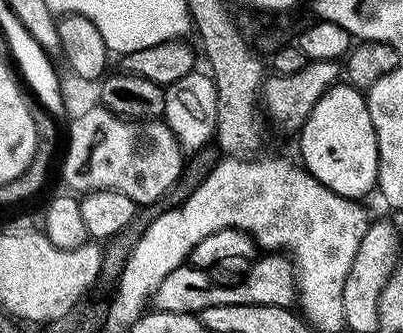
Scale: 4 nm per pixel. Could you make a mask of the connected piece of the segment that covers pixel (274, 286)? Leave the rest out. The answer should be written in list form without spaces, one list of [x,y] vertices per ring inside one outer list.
[[[262,256],[255,260],[247,273],[229,283],[219,283],[206,270],[184,263],[176,267],[172,275],[164,275],[164,281],[154,291],[153,308],[159,313],[193,313],[195,315],[201,315],[208,307],[236,307],[237,305],[290,309],[296,301],[296,286],[294,267],[289,256]]]

